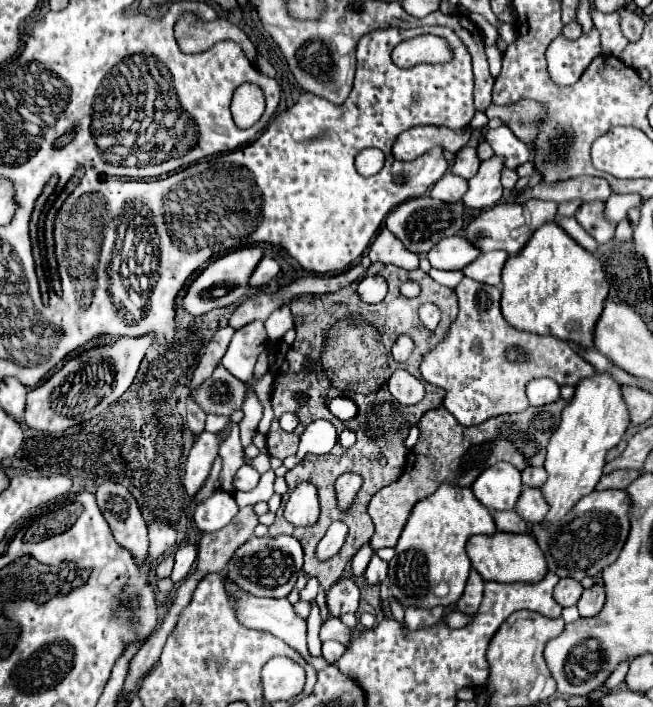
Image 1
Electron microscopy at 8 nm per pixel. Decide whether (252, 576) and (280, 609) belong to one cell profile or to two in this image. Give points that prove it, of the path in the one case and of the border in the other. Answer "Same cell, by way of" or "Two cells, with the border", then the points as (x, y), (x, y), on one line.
Two cells, with the border (227, 580), (230, 580), (232, 581), (232, 583), (235, 583), (240, 589), (242, 589), (243, 592), (251, 593), (256, 597), (274, 599), (286, 598)

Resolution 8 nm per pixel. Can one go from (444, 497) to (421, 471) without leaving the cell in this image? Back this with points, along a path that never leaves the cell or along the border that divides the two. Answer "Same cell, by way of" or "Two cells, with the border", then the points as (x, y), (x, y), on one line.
Two cells, with the border (395, 548), (414, 507), (421, 500), (433, 495), (440, 488), (440, 485), (446, 483), (456, 487), (471, 488)

